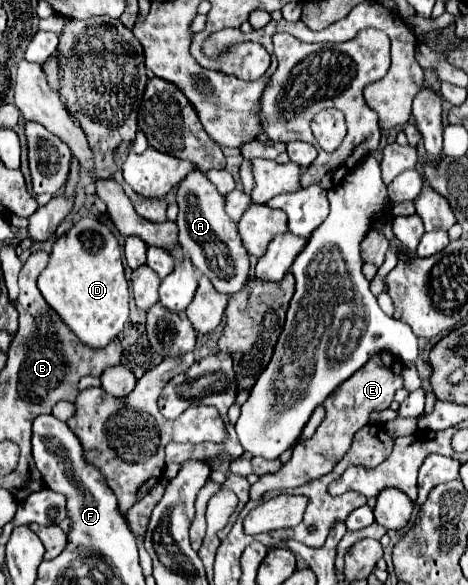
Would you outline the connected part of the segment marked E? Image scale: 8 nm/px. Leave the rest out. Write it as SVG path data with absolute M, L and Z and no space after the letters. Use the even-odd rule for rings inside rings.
M376 353L362 369L358 369L350 379L346 379L344 383L340 383L340 387L328 397L328 401L322 403L322 407L326 409L326 415L320 423L320 427L316 429L314 437L308 441L302 441L294 447L294 453L290 457L288 463L284 463L284 467L278 473L268 473L262 475L258 479L258 483L252 485L250 489L250 499L258 501L266 491L272 489L288 489L288 487L300 487L316 477L328 475L334 465L346 455L346 451L352 445L352 437L358 429L362 429L366 423L370 423L370 415L376 411L384 411L390 407L390 403L394 401L394 393L398 389L404 387L404 379L402 379L402 369L404 363L388 353ZM336 401L344 401L344 405L334 405Z

